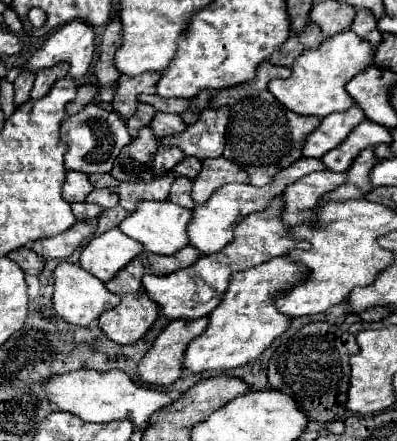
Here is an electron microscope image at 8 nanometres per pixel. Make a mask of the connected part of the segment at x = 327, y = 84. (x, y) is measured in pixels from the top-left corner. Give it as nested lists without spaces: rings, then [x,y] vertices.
[[[345,30],[341,34],[335,34],[319,44],[315,50],[305,50],[291,66],[291,76],[285,80],[273,80],[269,82],[267,90],[289,110],[303,114],[303,116],[319,116],[325,118],[333,112],[343,112],[353,106],[353,100],[349,94],[345,94],[345,84],[359,74],[359,70],[365,70],[373,62],[375,46],[367,40],[359,38],[355,32]]]

